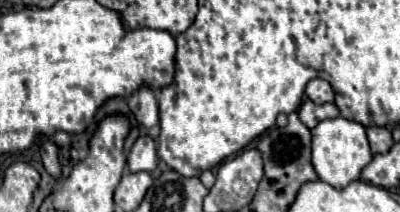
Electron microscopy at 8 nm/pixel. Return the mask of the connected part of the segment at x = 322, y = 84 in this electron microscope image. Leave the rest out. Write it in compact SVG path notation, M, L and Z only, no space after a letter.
M314 78L308 82L306 86L306 96L316 102L316 104L326 104L326 102L334 102L334 90L330 86L330 82L322 80L322 78Z

